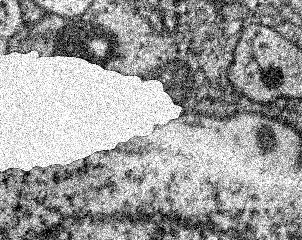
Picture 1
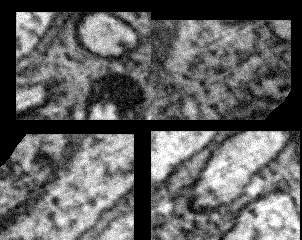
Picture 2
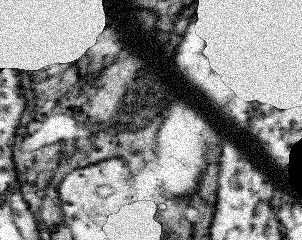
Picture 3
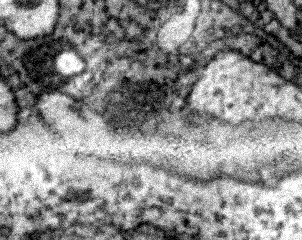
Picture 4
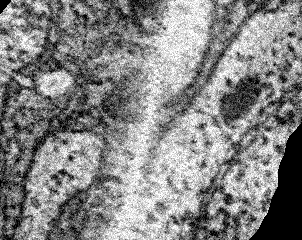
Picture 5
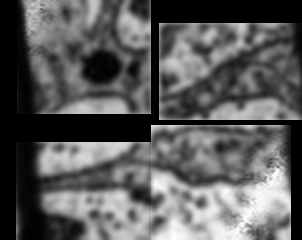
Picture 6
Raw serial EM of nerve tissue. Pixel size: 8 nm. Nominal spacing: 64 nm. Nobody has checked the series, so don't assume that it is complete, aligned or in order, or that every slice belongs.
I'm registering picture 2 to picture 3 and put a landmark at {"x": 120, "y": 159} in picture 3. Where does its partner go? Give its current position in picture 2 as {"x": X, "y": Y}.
{"x": 288, "y": 188}

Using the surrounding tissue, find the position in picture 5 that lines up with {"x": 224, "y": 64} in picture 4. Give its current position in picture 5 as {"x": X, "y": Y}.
{"x": 47, "y": 142}

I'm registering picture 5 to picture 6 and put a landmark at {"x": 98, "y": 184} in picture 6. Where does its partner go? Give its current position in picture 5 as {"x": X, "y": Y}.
{"x": 231, "y": 33}

